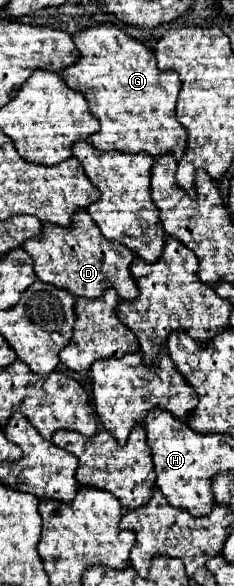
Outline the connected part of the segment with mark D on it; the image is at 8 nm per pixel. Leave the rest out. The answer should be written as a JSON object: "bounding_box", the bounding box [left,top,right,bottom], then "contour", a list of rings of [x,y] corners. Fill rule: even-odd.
{"bounding_box":[23,209,139,299],"contour":[[[77,209],[73,213],[69,227],[43,223],[37,239],[25,241],[23,249],[33,257],[35,273],[41,281],[67,289],[77,297],[93,299],[99,297],[107,287],[115,287],[121,299],[133,299],[139,293],[129,271],[129,265],[135,257],[133,251],[129,251],[129,247],[121,247],[121,243],[109,243],[109,239],[97,231],[97,225],[85,209]]]}

